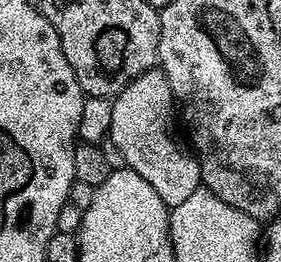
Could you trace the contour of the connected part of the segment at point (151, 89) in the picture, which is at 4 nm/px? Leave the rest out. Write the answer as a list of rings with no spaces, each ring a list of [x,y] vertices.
[[[158,67],[130,80],[111,100],[111,106],[109,137],[121,150],[127,167],[141,174],[141,178],[157,190],[161,202],[165,202],[168,209],[179,206],[189,194],[200,188],[198,159],[190,151],[187,153],[175,137],[177,101],[165,74]]]

